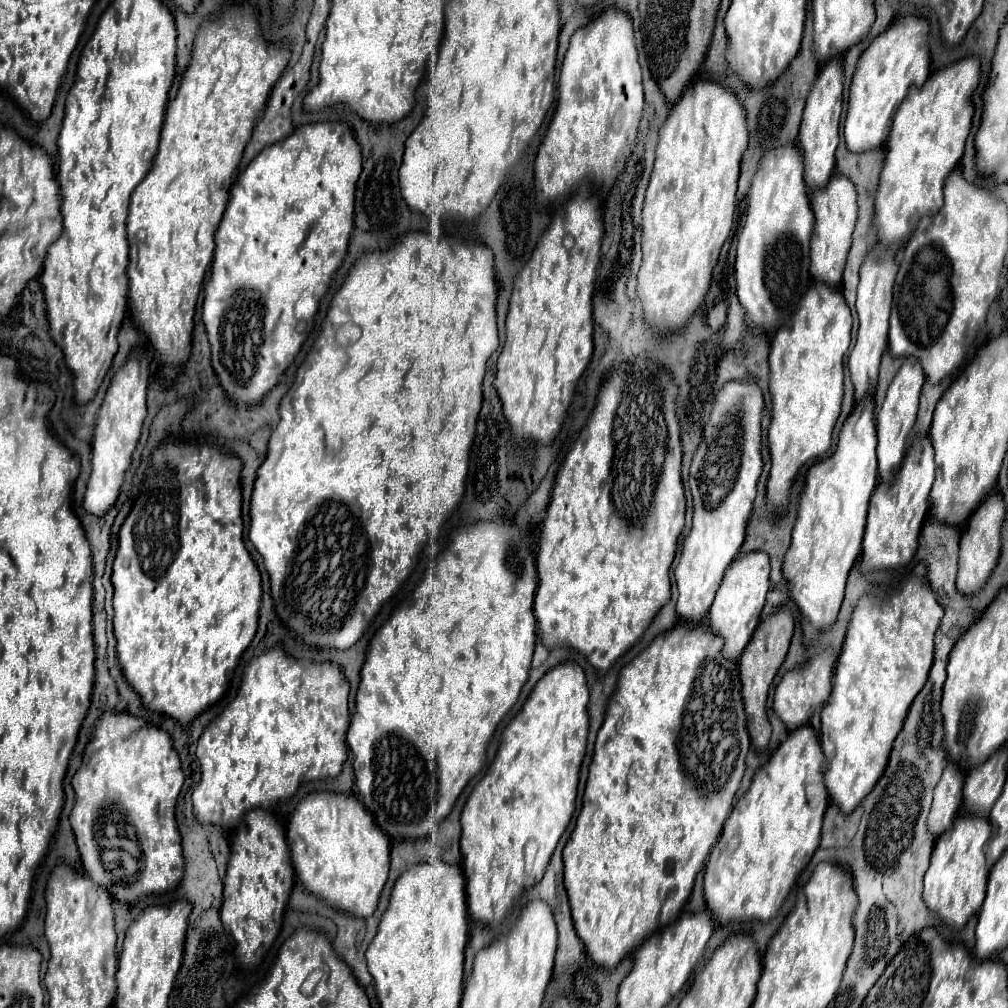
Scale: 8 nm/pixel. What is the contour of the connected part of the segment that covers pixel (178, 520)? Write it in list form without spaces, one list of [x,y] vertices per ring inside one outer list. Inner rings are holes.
[[[169,439],[155,451],[153,465],[149,467],[145,483],[141,485],[141,493],[119,531],[119,549],[115,555],[113,577],[111,577],[113,587],[115,587],[113,627],[115,627],[115,639],[117,639],[119,665],[123,669],[125,679],[129,681],[129,685],[139,693],[145,709],[165,713],[165,715],[173,717],[181,727],[191,727],[193,719],[223,695],[223,691],[227,689],[229,675],[235,671],[243,651],[249,647],[249,643],[253,641],[255,631],[257,631],[257,613],[261,607],[261,577],[259,577],[259,569],[255,567],[255,563],[243,543],[239,471],[241,471],[241,461],[235,459],[233,455],[223,453],[217,445],[177,443],[177,441]],[[197,479],[203,481],[203,487],[193,487],[197,483]]]

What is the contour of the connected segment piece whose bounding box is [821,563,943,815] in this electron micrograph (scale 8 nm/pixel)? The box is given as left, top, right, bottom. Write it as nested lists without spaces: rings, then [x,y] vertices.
[[[923,563],[917,565],[915,573],[907,577],[889,597],[863,595],[847,629],[843,651],[835,669],[833,691],[825,709],[821,711],[821,747],[827,761],[823,781],[831,801],[845,815],[849,815],[869,795],[875,781],[885,771],[889,751],[897,733],[901,731],[905,713],[913,703],[913,697],[917,697],[917,693],[923,689],[933,663],[933,637],[941,623],[943,607],[935,599],[925,579],[925,571],[927,567]]]

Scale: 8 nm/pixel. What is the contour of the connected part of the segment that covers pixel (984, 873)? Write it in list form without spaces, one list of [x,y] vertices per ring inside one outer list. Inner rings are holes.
[[[961,813],[953,827],[945,831],[933,849],[931,865],[925,873],[923,899],[931,913],[953,929],[963,929],[971,915],[979,911],[985,899],[985,885],[989,877],[989,867],[985,861],[985,843],[991,837],[989,821],[981,817],[969,817]]]

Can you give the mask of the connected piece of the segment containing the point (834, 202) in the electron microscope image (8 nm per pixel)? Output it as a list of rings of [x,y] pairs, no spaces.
[[[835,173],[825,189],[813,193],[811,207],[815,213],[815,229],[811,237],[811,275],[829,287],[839,287],[847,253],[851,247],[851,235],[857,221],[857,191],[855,185],[841,173]]]

